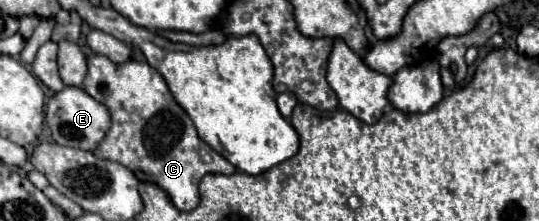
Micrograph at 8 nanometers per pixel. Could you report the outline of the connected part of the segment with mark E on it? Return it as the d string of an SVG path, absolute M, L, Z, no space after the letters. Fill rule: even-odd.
M65 87L63 91L55 93L55 97L51 97L47 103L45 119L55 143L83 151L95 151L111 127L111 113L107 113L107 107L99 105L99 101L79 87Z

